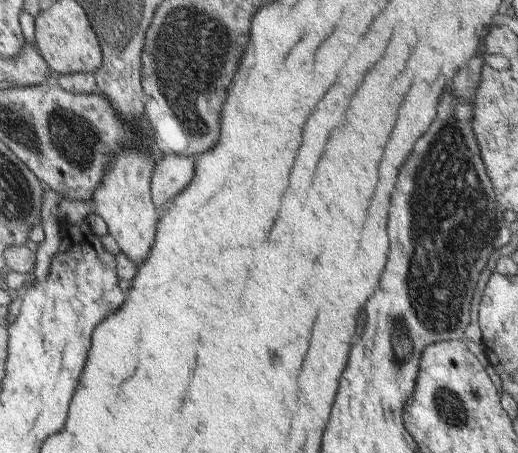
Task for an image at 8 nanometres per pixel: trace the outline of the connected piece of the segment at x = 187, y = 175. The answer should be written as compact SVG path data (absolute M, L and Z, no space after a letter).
M167 154L156 165L152 177L152 197L155 205L163 207L171 197L189 183L193 175L193 159L185 155Z

